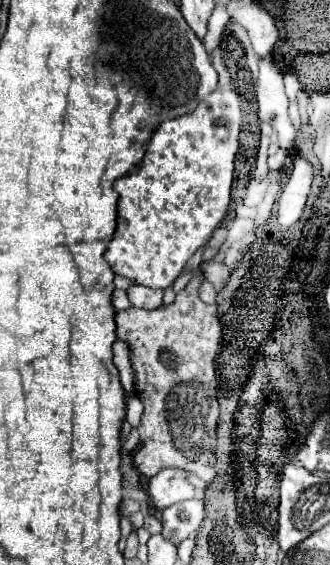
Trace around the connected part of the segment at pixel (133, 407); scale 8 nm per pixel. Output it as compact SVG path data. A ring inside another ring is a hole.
M131 397L131 401L127 403L127 421L131 423L131 427L139 425L141 413L143 413L143 403L139 401L139 397Z

